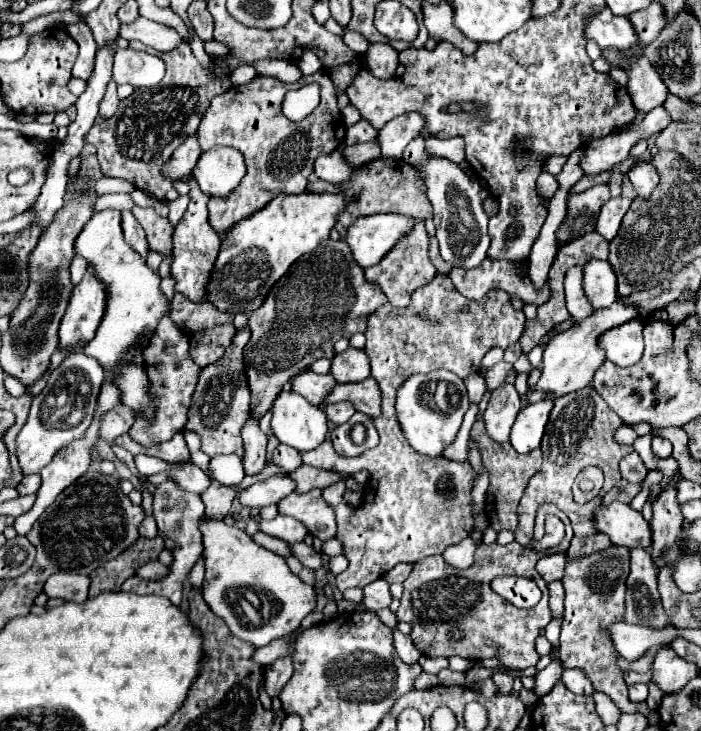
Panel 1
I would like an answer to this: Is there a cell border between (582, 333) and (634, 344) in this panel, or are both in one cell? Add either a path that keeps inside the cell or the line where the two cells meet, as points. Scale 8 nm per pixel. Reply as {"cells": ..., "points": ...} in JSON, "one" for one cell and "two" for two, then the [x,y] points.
{"cells":"two","points":[[606,359],[605,351],[598,345],[599,338],[603,335],[603,332],[627,323],[629,320],[638,319]]}

